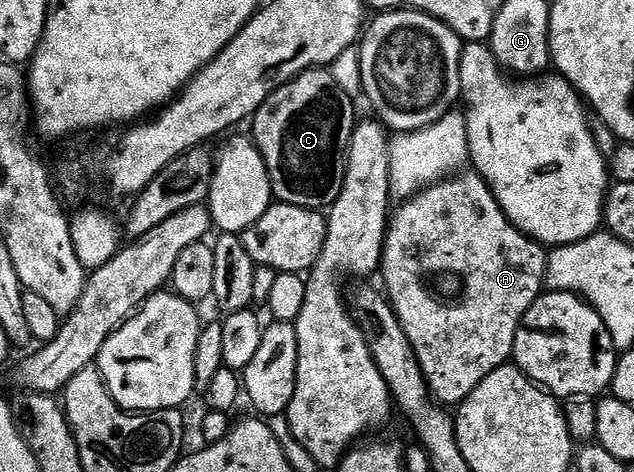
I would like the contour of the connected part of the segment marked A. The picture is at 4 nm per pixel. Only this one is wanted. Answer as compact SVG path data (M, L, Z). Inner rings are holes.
M475 172L465 173L455 180L445 180L401 206L404 207L397 216L395 213L387 228L379 267L388 285L386 294L418 356L424 375L428 377L428 385L436 400L442 404L459 404L474 392L474 388L478 388L478 384L482 384L482 380L486 380L486 376L490 376L490 372L512 358L520 322L542 293L548 254L545 247L524 235L504 215L492 189ZM427 274L461 274L464 277L464 299L453 306L439 302L423 286Z

